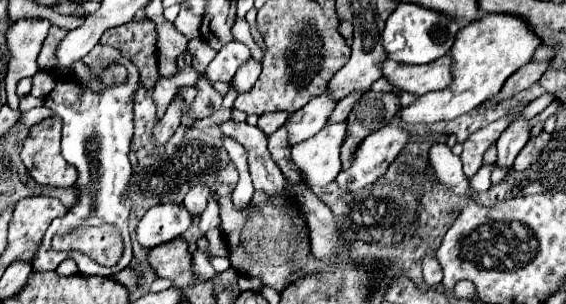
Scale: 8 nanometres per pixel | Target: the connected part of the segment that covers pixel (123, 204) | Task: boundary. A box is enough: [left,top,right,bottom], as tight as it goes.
[31,47,140,277]

